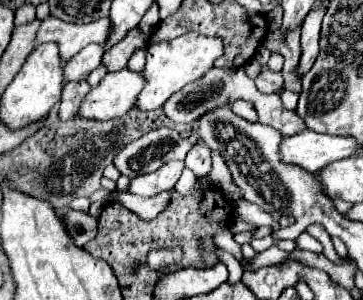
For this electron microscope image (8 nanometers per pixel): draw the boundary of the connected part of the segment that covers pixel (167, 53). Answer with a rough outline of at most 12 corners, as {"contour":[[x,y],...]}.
{"contour":[[187,32],[147,46],[147,84],[155,110],[199,80],[223,54],[219,36]]}

